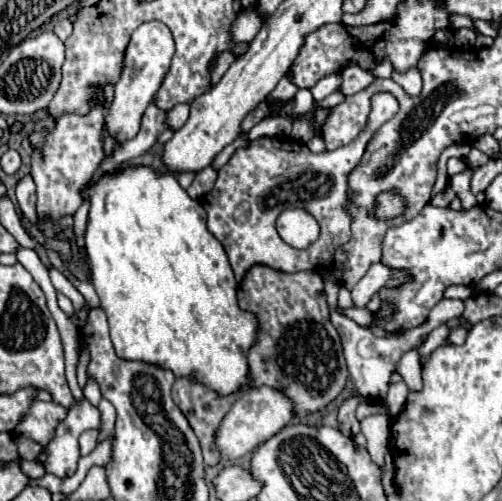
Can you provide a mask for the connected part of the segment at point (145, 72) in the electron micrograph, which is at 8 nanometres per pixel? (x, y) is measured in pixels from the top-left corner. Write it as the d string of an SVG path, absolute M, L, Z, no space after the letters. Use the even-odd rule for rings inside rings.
M148 21L132 33L132 39L126 47L124 69L116 83L116 95L114 95L112 107L106 113L108 133L112 133L112 137L116 139L118 145L136 137L136 133L140 131L142 115L144 115L146 107L154 101L154 97L164 81L164 75L170 69L172 55L174 55L174 37L164 23Z

